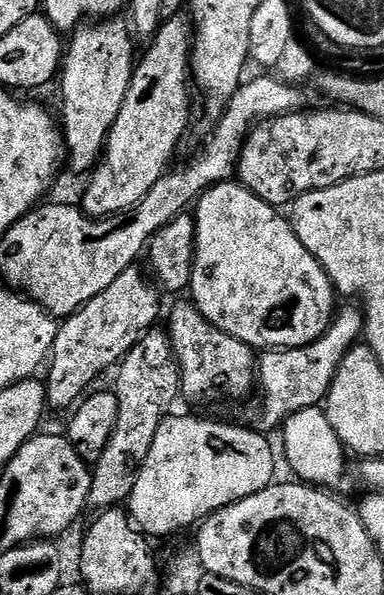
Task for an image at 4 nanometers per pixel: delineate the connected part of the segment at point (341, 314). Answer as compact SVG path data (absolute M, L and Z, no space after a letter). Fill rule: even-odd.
M357 305L346 306L335 313L329 328L311 346L291 350L267 350L256 362L256 386L262 390L262 403L258 406L257 425L263 431L277 431L283 422L304 408L325 403L326 393L344 360L344 356L359 345L366 329L365 313Z

